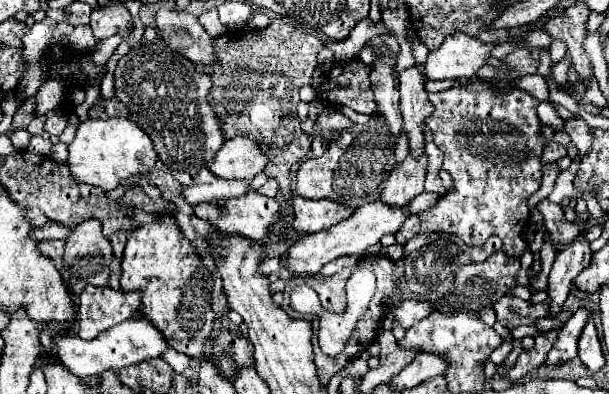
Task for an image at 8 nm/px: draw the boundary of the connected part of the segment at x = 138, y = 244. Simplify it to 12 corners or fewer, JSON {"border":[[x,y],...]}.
{"border":[[174,217],[128,233],[120,291],[172,349],[212,333],[212,277]]}

